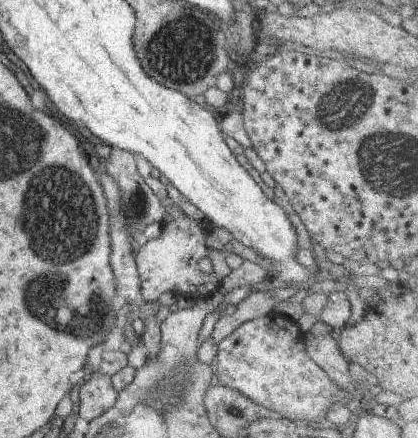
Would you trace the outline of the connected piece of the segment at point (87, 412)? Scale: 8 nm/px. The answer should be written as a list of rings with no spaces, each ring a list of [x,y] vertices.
[[[94,372],[88,381],[84,381],[79,391],[80,418],[92,422],[114,406],[118,394],[110,376]]]

